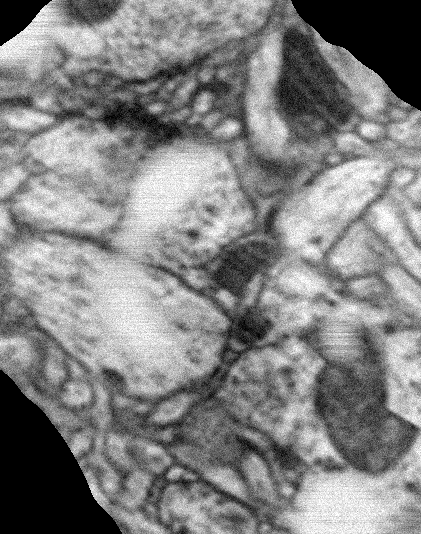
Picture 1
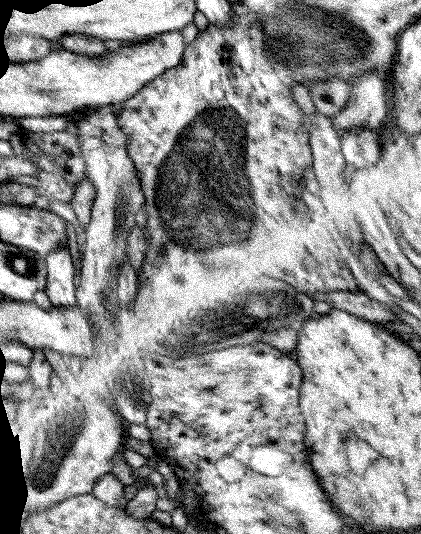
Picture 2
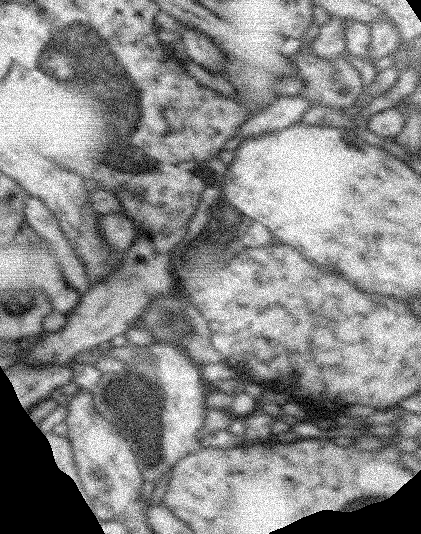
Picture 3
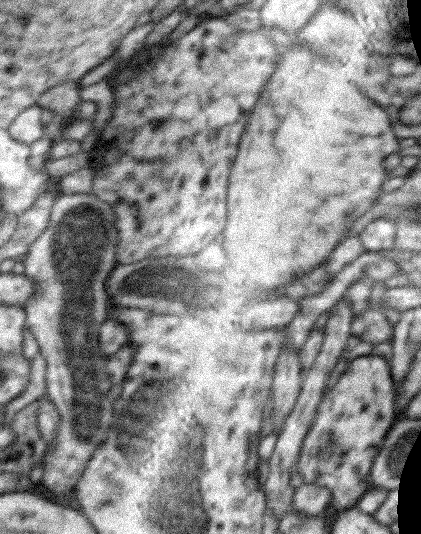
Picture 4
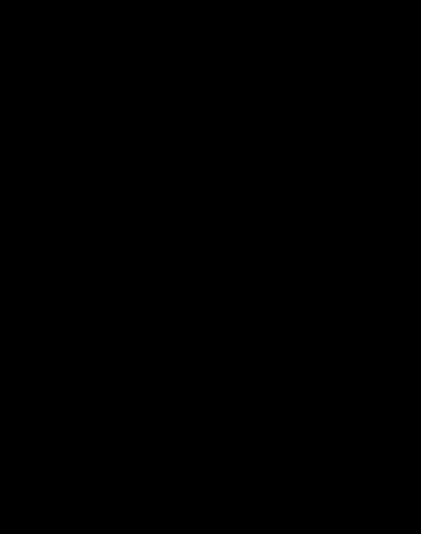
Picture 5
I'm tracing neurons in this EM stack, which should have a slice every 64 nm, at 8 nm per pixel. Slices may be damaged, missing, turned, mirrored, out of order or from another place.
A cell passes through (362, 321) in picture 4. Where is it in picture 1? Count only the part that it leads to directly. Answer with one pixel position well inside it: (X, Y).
(136, 487)

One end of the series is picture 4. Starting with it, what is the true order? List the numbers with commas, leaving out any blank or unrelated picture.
4, 2, 3, 1

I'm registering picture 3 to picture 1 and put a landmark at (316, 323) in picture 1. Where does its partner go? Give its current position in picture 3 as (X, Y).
(141, 172)

